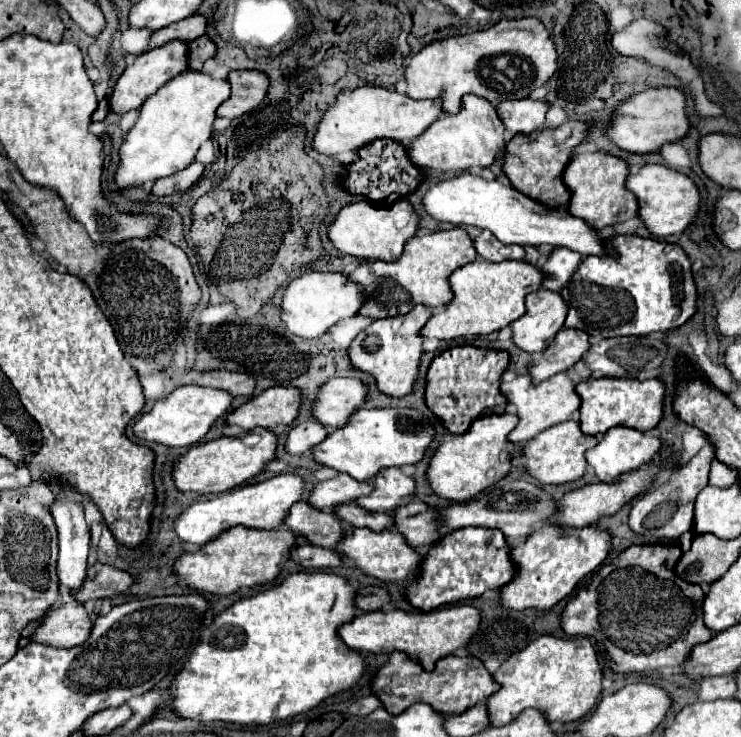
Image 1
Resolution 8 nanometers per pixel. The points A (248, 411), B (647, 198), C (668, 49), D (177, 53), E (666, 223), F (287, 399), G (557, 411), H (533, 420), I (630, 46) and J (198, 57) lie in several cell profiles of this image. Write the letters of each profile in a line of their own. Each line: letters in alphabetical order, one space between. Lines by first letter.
A F
B E
C I
D
G H
J

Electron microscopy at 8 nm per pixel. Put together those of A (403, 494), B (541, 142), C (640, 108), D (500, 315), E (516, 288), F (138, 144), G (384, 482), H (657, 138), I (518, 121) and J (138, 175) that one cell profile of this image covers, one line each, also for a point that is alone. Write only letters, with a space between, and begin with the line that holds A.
A G
B
C H
D E
F J
I

